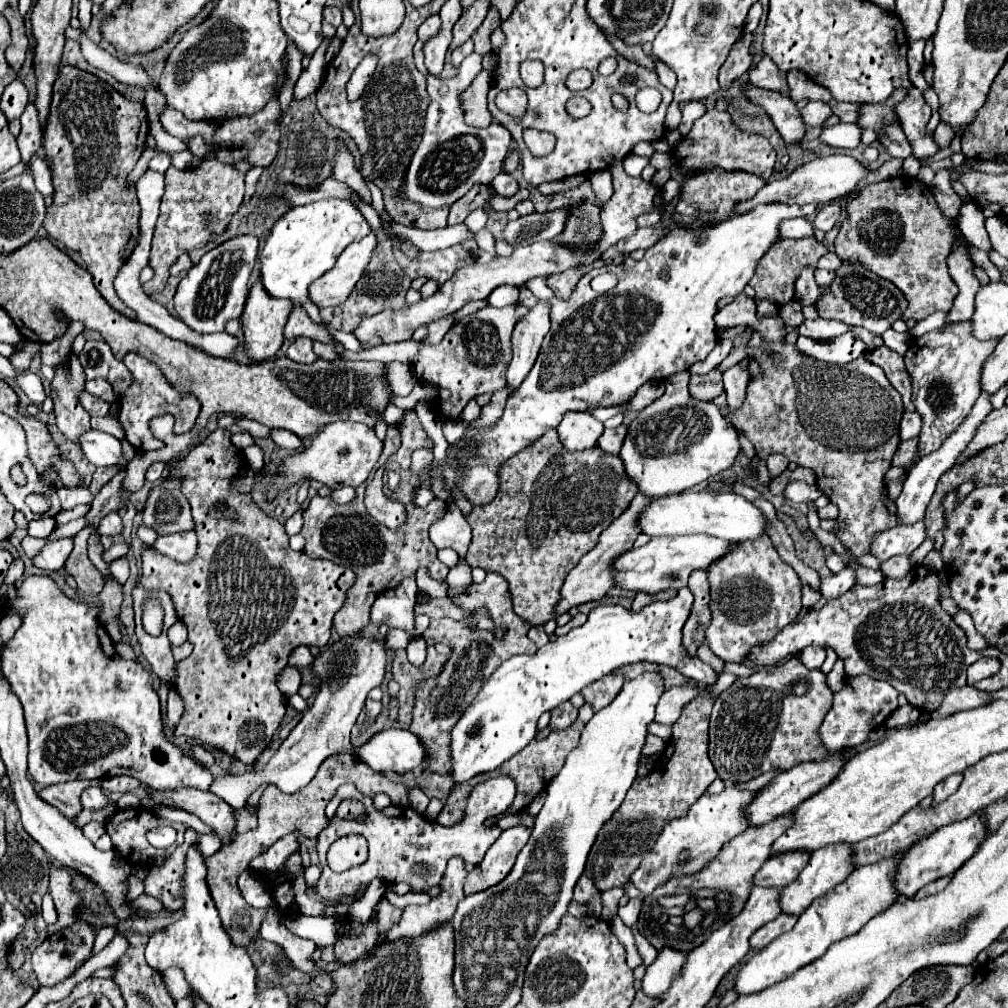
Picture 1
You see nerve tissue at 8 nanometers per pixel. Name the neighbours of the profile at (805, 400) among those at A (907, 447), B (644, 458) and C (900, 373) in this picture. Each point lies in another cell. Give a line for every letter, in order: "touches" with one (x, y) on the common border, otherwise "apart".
A: touches (895, 452)
B: touches (728, 419)
C: touches (882, 371)

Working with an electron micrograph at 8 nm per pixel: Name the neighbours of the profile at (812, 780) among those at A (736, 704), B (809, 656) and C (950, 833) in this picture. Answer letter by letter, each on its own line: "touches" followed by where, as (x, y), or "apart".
A: touches (801, 763)
B: apart
C: apart

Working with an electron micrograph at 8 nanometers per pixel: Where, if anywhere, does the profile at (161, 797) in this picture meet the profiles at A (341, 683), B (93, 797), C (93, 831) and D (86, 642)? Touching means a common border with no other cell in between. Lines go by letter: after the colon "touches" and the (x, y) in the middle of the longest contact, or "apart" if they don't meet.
A: touches (221, 799)
B: apart
C: apart
D: touches (174, 789)

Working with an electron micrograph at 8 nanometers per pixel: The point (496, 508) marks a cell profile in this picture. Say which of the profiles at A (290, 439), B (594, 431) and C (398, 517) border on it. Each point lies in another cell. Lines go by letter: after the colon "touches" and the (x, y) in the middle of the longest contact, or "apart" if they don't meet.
A: apart
B: touches (568, 450)
C: apart

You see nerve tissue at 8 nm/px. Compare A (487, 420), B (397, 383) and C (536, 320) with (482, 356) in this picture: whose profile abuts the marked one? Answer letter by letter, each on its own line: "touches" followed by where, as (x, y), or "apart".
A: touches (499, 389)
B: touches (414, 373)
C: touches (511, 347)

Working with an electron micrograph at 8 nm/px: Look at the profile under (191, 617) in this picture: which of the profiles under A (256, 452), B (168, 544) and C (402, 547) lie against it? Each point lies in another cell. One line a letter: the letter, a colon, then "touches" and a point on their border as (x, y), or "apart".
A: touches (243, 459)
B: touches (174, 559)
C: touches (339, 564)

